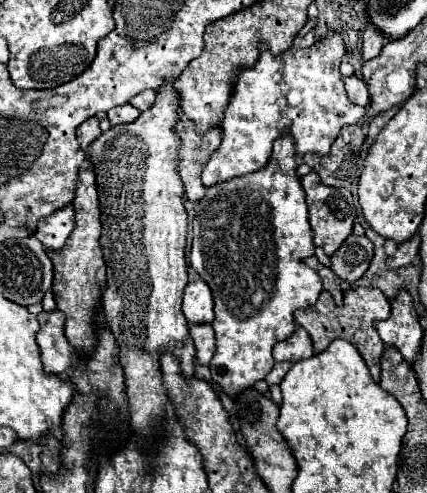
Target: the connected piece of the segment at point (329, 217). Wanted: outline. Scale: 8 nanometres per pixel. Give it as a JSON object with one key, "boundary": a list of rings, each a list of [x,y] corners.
{"boundary":[[[309,172],[301,178],[303,190],[307,194],[307,206],[309,206],[309,222],[315,234],[315,246],[321,246],[327,256],[337,252],[337,248],[345,242],[345,238],[353,232],[355,222],[355,204],[351,198],[351,192],[345,188],[329,188],[325,186],[315,172]]]}

